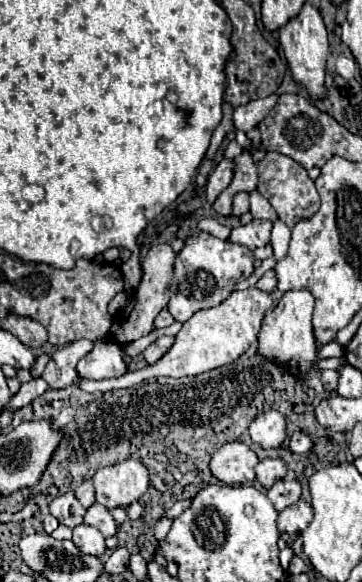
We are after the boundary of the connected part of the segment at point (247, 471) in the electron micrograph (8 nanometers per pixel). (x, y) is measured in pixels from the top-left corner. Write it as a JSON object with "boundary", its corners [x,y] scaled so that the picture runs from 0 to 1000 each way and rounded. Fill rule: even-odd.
{"boundary":[[[641,758],[619,761],[586,782],[580,809],[602,826],[624,833],[652,833],[652,830],[702,826],[707,796],[713,782],[685,765],[674,765],[669,758]]]}

